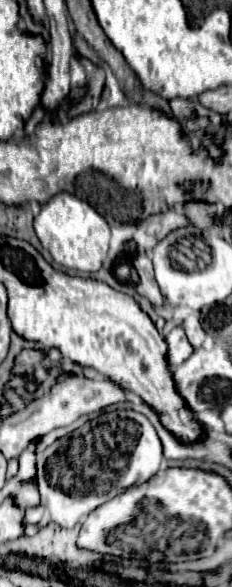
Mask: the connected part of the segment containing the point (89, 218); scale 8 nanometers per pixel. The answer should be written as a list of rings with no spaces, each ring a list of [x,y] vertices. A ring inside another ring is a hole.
[[[62,192],[46,202],[34,220],[36,236],[40,238],[44,250],[50,252],[52,260],[64,268],[80,272],[98,272],[108,256],[110,226],[108,222],[84,200]]]

